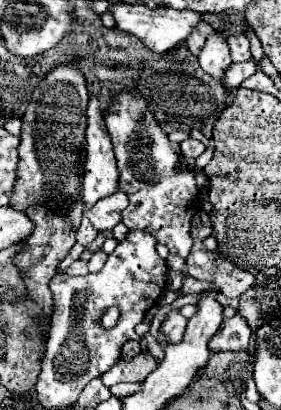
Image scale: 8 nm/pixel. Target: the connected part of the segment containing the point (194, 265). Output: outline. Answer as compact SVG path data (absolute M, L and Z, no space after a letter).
M202 211L199 224L193 229L196 232L193 234L192 250L186 258L186 270L190 272L190 276L214 284L216 290L220 290L226 298L238 298L254 286L256 276L232 266L226 258L216 258L214 252L208 252L202 246L204 235L210 235L213 230L211 222L207 217L203 217L205 214Z

